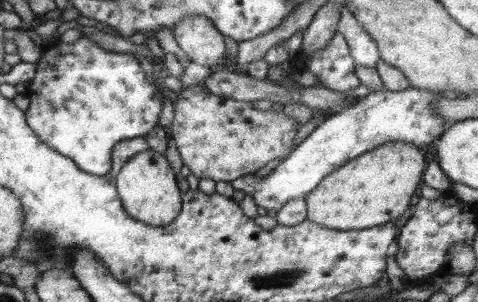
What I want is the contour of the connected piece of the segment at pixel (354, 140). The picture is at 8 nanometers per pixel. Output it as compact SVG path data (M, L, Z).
M408 88L401 91L380 90L360 97L356 104L347 106L326 117L284 161L266 178L246 175L232 182L236 190L242 190L254 198L257 208L275 213L290 202L301 201L316 190L323 179L334 173L347 161L389 142L402 141L413 145L435 143L446 132L447 119L435 112L435 100L440 97L458 97L457 94L439 90Z

